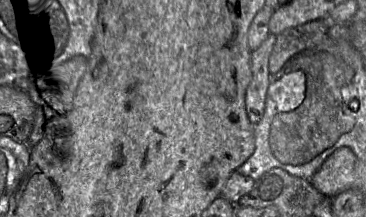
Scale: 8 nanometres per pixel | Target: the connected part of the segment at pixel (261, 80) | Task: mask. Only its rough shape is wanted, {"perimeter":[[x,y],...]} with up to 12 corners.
{"perimeter":[[277,35],[251,51],[252,78],[245,109],[254,125],[265,111],[269,57]]}

